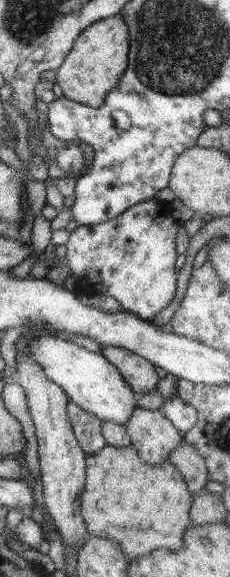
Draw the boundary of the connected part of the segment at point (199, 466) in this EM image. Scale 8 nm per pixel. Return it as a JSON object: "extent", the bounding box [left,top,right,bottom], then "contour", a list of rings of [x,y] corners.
{"extent":[168,440,209,494],"contour":[[[185,440],[168,455],[170,462],[182,474],[188,491],[191,494],[205,489],[204,485],[209,480],[206,464],[196,447],[188,445]]]}

